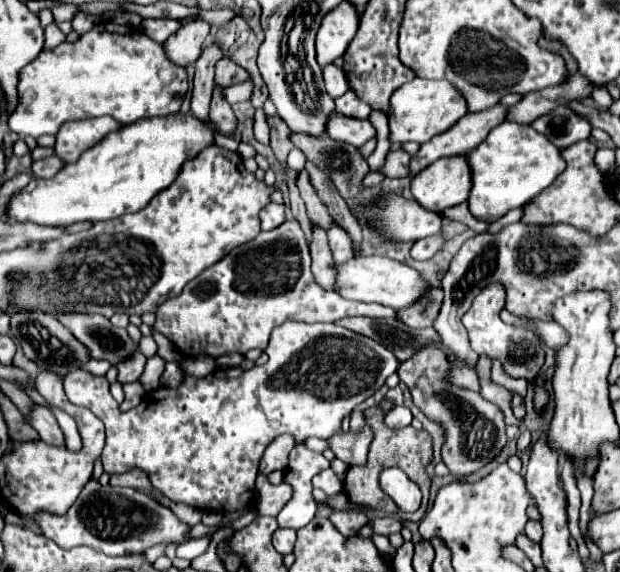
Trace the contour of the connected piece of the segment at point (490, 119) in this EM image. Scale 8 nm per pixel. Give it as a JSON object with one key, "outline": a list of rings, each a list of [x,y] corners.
{"outline":[[[494,106],[482,112],[470,112],[462,120],[458,120],[450,130],[434,136],[426,144],[420,146],[418,154],[410,162],[412,174],[418,174],[432,162],[444,156],[460,156],[474,150],[480,142],[486,140],[488,132],[506,120],[508,106]]]}

